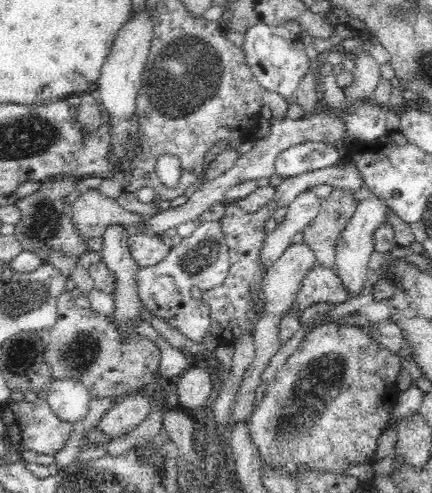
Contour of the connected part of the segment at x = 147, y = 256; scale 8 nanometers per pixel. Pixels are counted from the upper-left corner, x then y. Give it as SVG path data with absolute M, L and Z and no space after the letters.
M135 233L127 238L130 253L141 267L155 266L170 251L170 244L153 234Z

